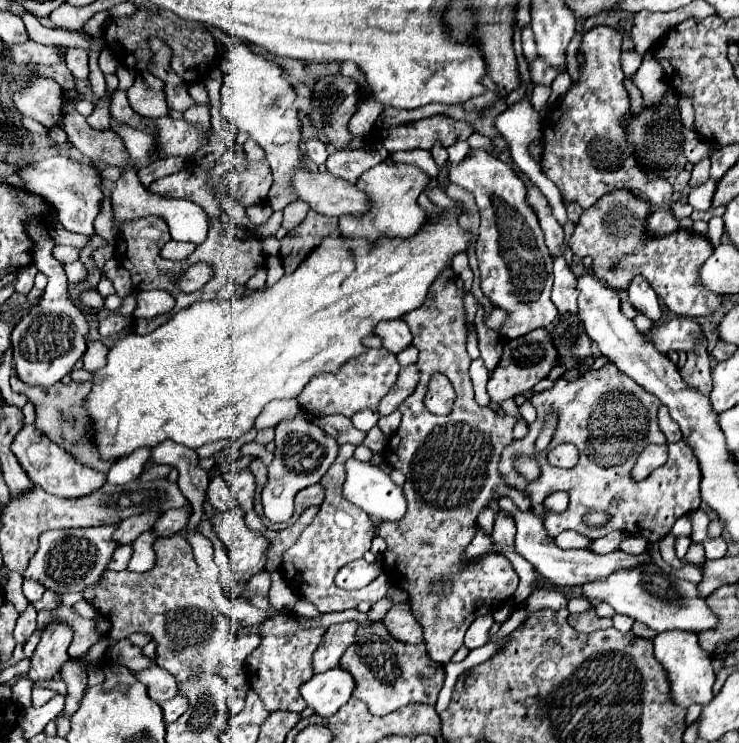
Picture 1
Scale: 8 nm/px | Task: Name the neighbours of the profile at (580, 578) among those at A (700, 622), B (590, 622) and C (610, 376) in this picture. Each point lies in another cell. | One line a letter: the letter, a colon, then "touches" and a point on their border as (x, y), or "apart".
A: touches (614, 570)
B: apart
C: touches (542, 523)

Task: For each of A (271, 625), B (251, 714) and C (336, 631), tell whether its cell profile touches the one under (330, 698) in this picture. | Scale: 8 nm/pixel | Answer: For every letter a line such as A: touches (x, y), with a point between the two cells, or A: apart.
A: touches (301, 693)
B: apart
C: touches (327, 669)

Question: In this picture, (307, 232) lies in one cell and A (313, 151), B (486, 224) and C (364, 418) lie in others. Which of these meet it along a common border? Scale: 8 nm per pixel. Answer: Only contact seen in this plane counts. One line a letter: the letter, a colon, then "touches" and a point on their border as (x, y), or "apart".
A: apart
B: apart
C: apart

